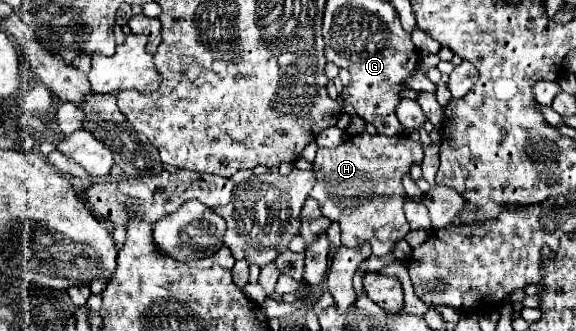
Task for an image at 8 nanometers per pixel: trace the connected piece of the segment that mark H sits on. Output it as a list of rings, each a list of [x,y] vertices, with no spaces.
[[[359,133],[345,143],[341,143],[337,149],[319,149],[317,157],[313,161],[313,171],[317,175],[317,185],[311,189],[311,199],[315,199],[321,207],[321,213],[329,221],[337,221],[341,227],[341,243],[347,247],[353,247],[357,241],[365,239],[373,247],[373,255],[387,255],[393,251],[393,245],[403,239],[411,229],[403,213],[403,201],[407,201],[407,195],[403,191],[403,177],[409,173],[411,165],[421,165],[425,157],[421,141],[415,141],[407,135],[369,135]]]

